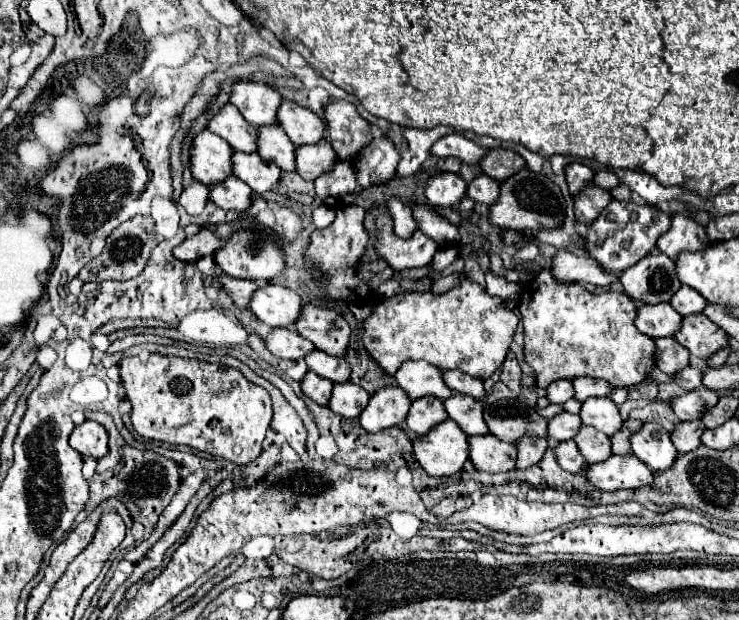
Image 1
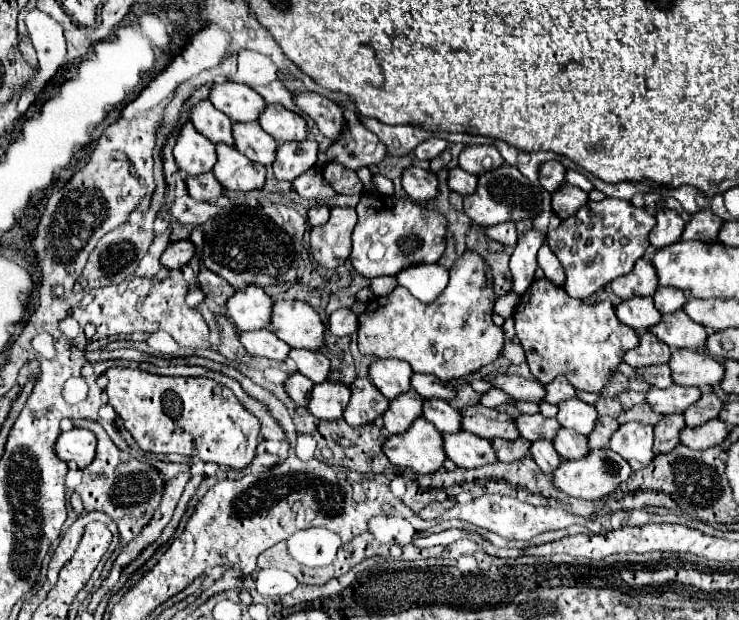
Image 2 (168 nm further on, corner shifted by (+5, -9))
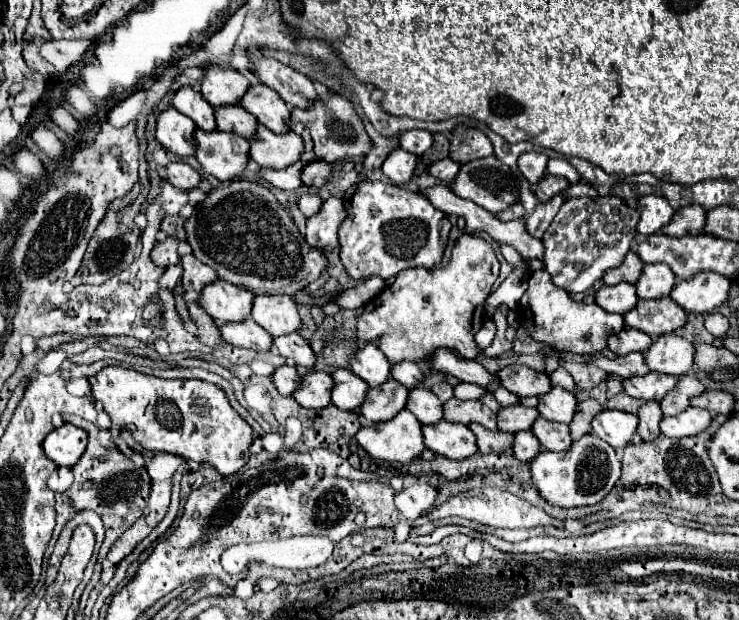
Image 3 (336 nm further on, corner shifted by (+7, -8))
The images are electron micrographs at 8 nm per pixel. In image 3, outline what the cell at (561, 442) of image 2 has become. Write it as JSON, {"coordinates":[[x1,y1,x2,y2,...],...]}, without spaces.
{"coordinates":[[538,418,532,426,532,432,536,434,536,438,542,444,542,450,550,450,550,452,564,452,568,450,568,446,572,446,572,438,568,434,568,426,566,424,558,424,558,422,550,422,546,418]]}

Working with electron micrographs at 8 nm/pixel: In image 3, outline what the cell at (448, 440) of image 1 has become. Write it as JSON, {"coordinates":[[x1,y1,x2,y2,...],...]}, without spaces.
{"coordinates":[[402,410,390,422,360,428,356,440,372,458,400,464,420,458,426,450,422,422,408,410]]}

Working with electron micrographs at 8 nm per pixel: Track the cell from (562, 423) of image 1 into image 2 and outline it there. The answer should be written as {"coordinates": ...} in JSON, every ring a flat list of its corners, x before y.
{"coordinates":[[542,413,536,415,518,415,514,419,516,429,520,433,520,437,534,441,534,439,554,439,556,431,560,429,560,423,556,419,548,419]]}

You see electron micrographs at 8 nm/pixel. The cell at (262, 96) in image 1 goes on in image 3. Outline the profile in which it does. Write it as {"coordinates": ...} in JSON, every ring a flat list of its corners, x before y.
{"coordinates":[[216,66,206,68,202,80,202,96,214,106,238,106,240,98,248,92,250,82,234,70,218,70]]}

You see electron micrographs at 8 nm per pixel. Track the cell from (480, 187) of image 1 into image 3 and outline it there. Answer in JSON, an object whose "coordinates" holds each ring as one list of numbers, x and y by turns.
{"coordinates":[[444,158,444,160,436,162,436,164,432,164,432,166,428,168,428,172,430,172,434,178,438,178,440,182,442,182,442,180,444,180,444,182,452,182,452,178,456,178,456,174,460,172,460,164,458,164,458,162,452,162,452,158]]}

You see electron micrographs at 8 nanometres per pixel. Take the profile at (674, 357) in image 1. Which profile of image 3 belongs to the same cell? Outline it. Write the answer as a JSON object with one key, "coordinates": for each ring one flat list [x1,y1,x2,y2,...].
{"coordinates":[[624,328,620,334,608,338,608,348,612,348,616,356,628,356,630,352,644,352,648,350,648,346,652,346,652,338,632,328]]}

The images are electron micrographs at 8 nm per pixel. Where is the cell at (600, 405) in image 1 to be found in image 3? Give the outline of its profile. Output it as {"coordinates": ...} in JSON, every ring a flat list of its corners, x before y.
{"coordinates":[[552,386,548,394,540,396,538,410,546,420,568,424,572,422,572,414,576,414,576,398,572,392,566,392,560,386]]}

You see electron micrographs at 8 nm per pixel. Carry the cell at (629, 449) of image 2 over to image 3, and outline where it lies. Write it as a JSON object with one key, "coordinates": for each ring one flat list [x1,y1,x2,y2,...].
{"coordinates":[[604,410,592,420,592,434,608,442,612,448,622,448,632,442,636,434,638,418,636,414,620,412,620,410]]}

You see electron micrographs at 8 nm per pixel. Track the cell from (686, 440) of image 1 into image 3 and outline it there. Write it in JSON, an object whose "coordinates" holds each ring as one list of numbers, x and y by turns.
{"coordinates":[[646,402,640,410,638,410,638,418,640,418,640,426,638,426,638,434,642,436,642,440,646,442,654,442,660,434,660,418,662,410,658,402]]}

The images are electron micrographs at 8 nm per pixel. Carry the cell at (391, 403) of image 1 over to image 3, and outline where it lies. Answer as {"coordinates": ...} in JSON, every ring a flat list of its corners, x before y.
{"coordinates":[[336,370,332,374,334,388,332,388,332,404,340,410,354,412,364,402,364,394,368,392,368,384,362,378,356,378,350,370]]}

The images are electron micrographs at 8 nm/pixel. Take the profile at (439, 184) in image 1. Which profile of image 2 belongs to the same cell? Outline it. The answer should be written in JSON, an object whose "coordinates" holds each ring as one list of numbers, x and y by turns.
{"coordinates":[[408,167,402,171,402,189,410,195,410,199,422,203,438,195,438,181,436,175,426,169]]}

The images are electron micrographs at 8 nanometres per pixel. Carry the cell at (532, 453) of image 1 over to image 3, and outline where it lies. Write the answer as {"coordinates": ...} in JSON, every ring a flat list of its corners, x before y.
{"coordinates":[[472,424,470,426,472,432,476,434,478,438,478,450,484,452,484,454,500,454,500,452,510,452,512,448,512,438,514,434,506,434,506,432,492,432,492,430,486,430,484,426,480,424]]}

